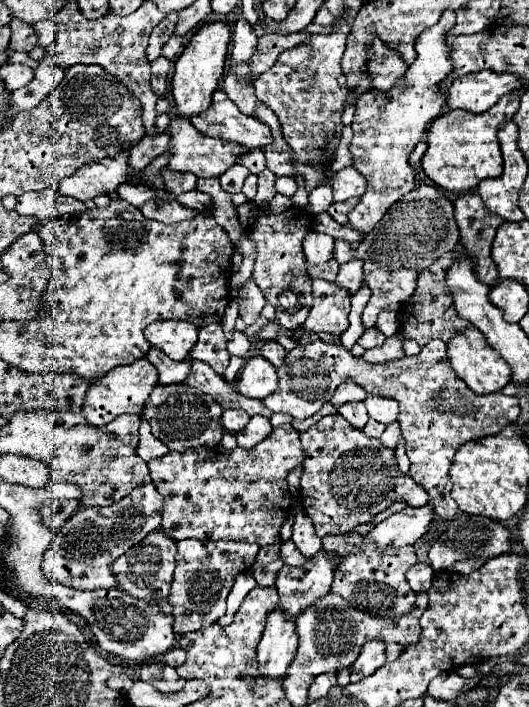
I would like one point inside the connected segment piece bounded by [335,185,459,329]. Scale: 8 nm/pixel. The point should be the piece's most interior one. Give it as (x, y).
(414, 233)

